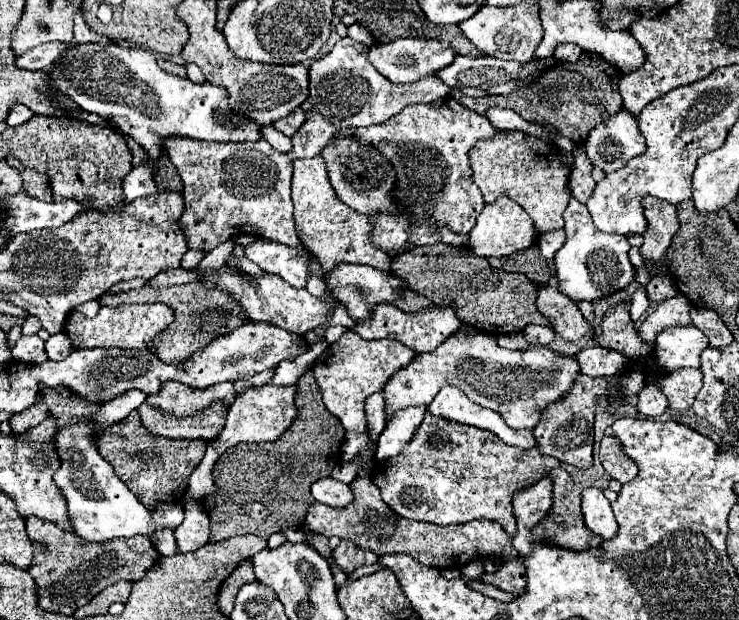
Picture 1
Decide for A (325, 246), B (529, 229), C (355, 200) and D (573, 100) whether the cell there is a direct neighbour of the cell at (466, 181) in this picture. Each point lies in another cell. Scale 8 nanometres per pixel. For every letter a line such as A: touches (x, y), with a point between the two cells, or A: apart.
A: touches (373, 244)
B: touches (477, 218)
C: touches (393, 171)
D: touches (465, 106)

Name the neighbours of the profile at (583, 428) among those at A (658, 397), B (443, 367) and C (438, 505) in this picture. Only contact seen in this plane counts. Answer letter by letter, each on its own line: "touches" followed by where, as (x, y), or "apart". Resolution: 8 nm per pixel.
A: touches (642, 385)
B: touches (555, 400)
C: touches (548, 454)

